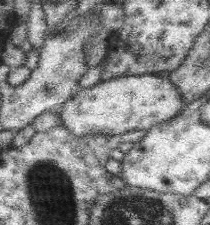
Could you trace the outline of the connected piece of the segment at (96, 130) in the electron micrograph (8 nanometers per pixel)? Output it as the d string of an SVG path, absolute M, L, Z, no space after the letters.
M165 74L130 75L110 81L102 80L91 88L82 88L75 97L67 101L60 119L64 121L64 127L70 129L70 133L74 133L76 137L123 135L138 130L150 131L154 125L174 120L185 106L180 88Z

